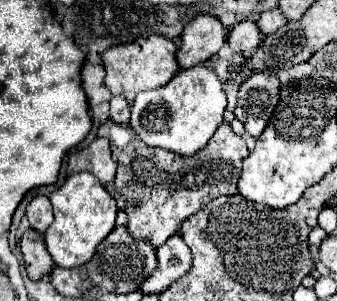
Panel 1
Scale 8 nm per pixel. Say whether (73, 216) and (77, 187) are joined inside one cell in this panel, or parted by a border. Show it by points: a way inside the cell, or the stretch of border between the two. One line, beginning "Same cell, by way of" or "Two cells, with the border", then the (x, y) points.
Same cell, by way of (74, 202)

